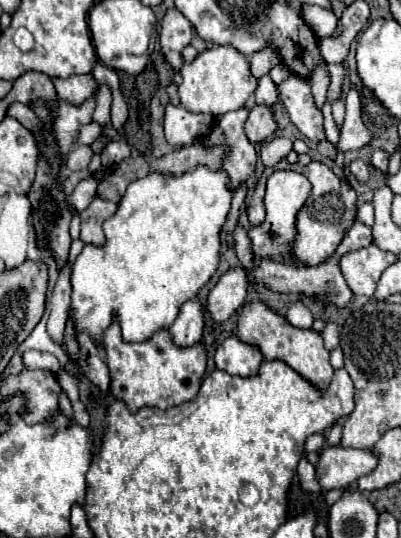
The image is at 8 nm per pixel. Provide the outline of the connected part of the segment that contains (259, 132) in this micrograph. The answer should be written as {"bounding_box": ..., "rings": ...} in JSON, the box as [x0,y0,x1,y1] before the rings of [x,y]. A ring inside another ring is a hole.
{"bounding_box":[244,106,276,144],"rings":[[[254,106],[248,114],[248,120],[244,124],[244,132],[246,132],[246,138],[252,142],[252,144],[258,144],[258,142],[264,142],[268,136],[272,136],[276,130],[276,122],[272,118],[272,110],[268,106]]]}

